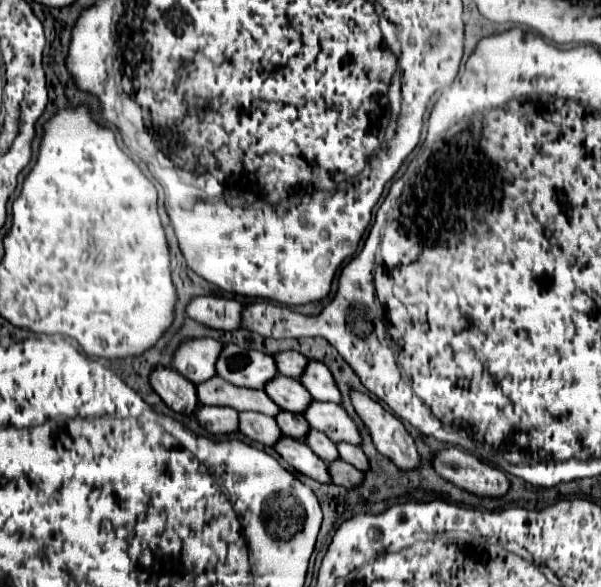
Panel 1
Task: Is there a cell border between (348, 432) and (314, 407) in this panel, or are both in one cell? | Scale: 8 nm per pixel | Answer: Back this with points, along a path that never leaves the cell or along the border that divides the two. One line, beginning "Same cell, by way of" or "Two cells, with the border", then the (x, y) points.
Same cell, by way of (348, 431)

